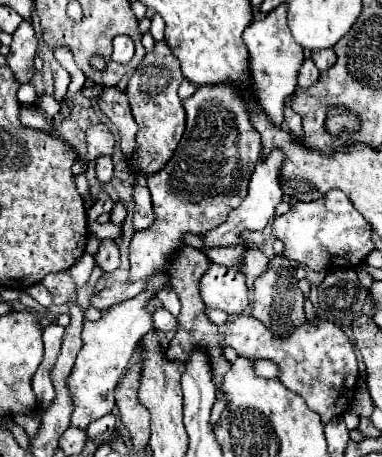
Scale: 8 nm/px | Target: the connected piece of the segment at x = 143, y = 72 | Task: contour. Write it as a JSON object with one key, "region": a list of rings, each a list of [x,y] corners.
{"region":[[[156,42],[154,52],[146,54],[144,62],[136,68],[134,76],[130,78],[126,94],[130,100],[132,116],[138,124],[138,134],[136,134],[138,148],[128,160],[130,172],[136,172],[138,176],[152,176],[154,172],[166,166],[174,148],[178,146],[184,132],[184,108],[176,92],[182,80],[184,76],[180,72],[180,64],[172,56],[166,42]]]}

